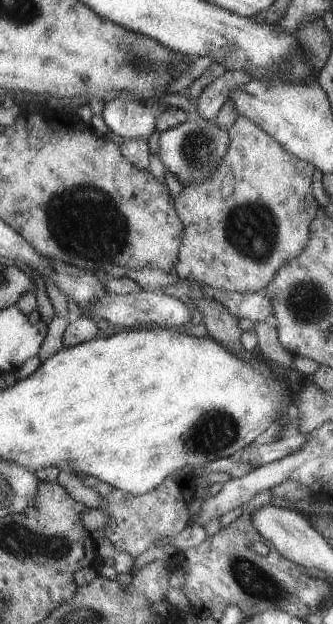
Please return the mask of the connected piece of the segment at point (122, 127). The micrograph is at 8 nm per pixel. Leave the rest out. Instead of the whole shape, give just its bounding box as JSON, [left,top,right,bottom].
[100,97,155,141]

